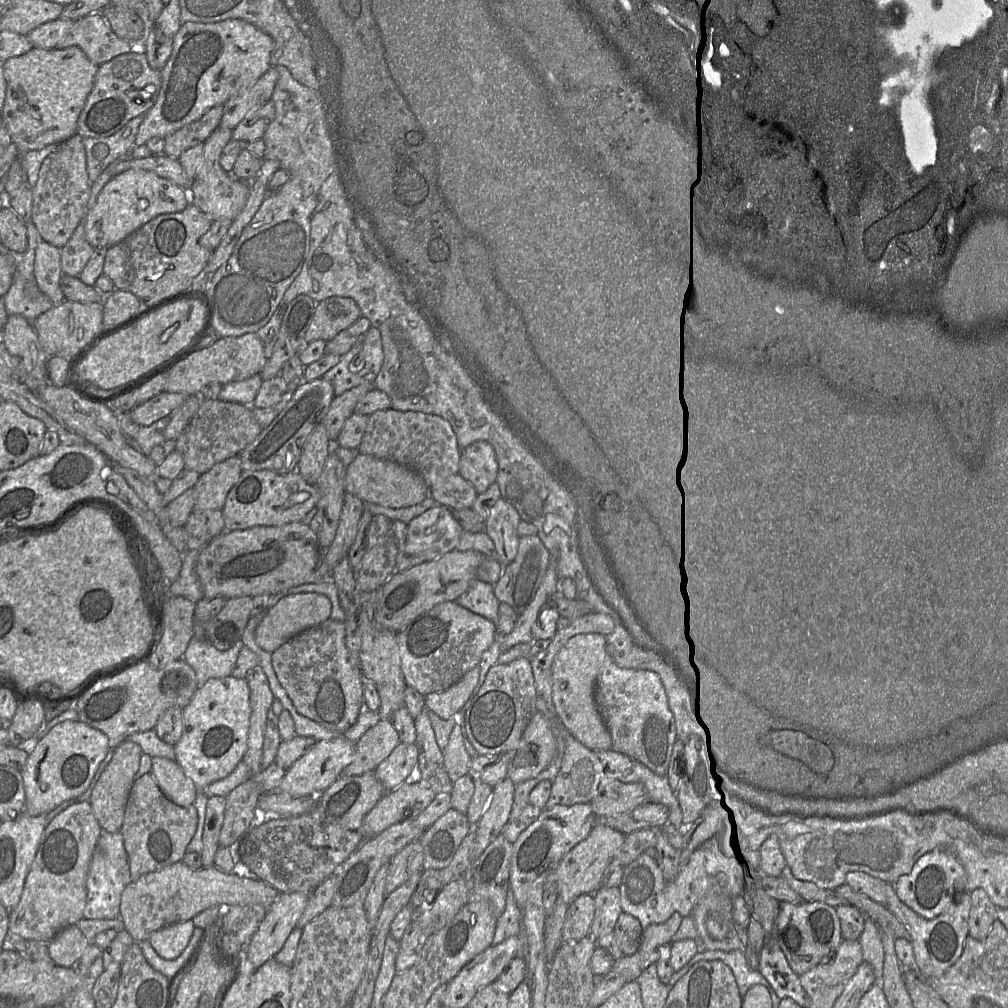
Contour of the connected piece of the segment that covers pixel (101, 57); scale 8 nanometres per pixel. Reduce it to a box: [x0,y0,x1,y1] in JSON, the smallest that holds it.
[56,13,136,66]

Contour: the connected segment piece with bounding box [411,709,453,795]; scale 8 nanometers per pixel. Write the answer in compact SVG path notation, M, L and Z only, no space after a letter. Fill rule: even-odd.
M427 709L414 719L416 729L416 745L419 751L418 769L414 768L412 780L426 782L435 794L452 794L453 782L449 778L445 766L443 752L439 748Z

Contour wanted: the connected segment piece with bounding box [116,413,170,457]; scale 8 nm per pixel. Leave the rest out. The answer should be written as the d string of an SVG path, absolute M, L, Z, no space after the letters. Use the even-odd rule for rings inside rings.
M130 413L116 414L116 418L123 434L136 440L141 453L147 457L150 456L153 447L165 442L164 429L170 421L170 416L161 418L150 426L135 424L130 418Z

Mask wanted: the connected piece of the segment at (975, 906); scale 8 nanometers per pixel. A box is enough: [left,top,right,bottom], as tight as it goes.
[968,889,996,940]

